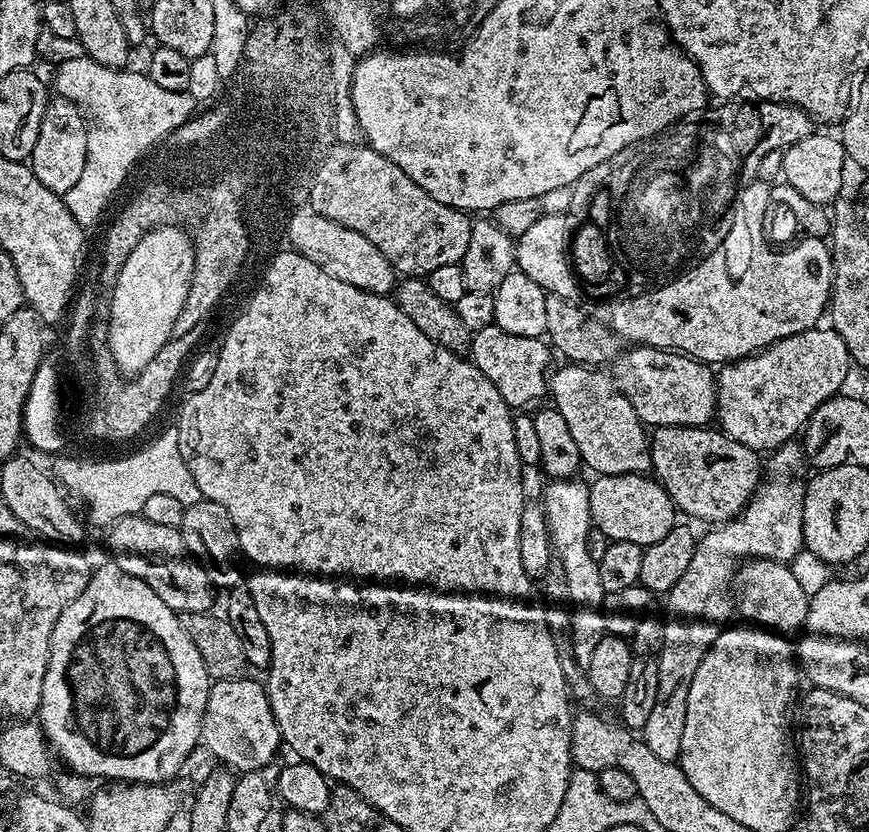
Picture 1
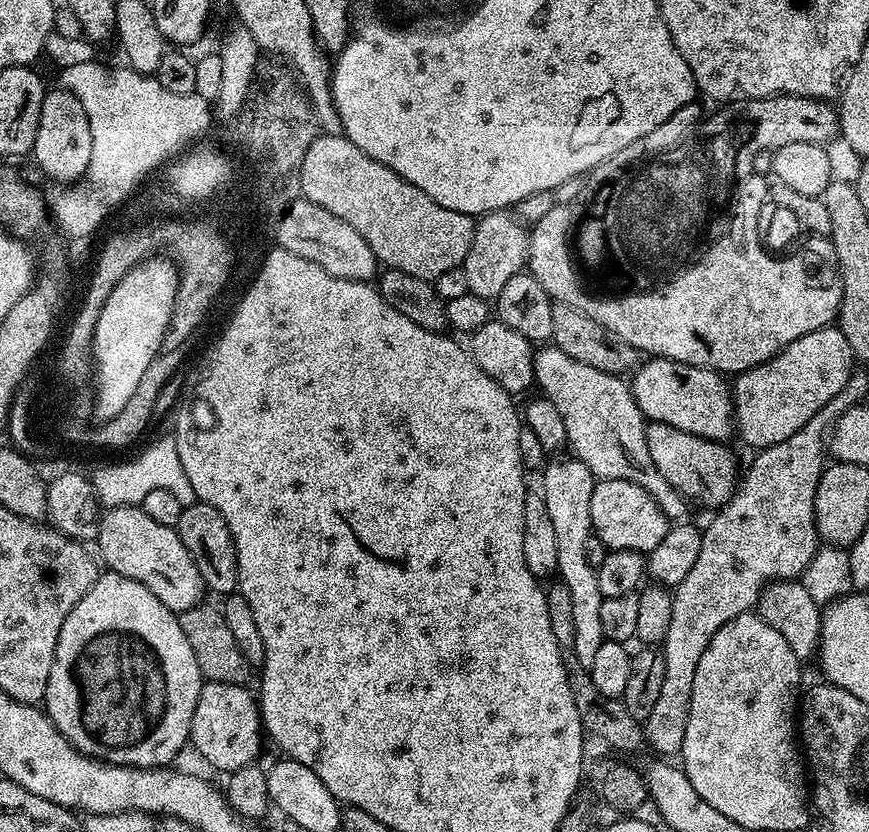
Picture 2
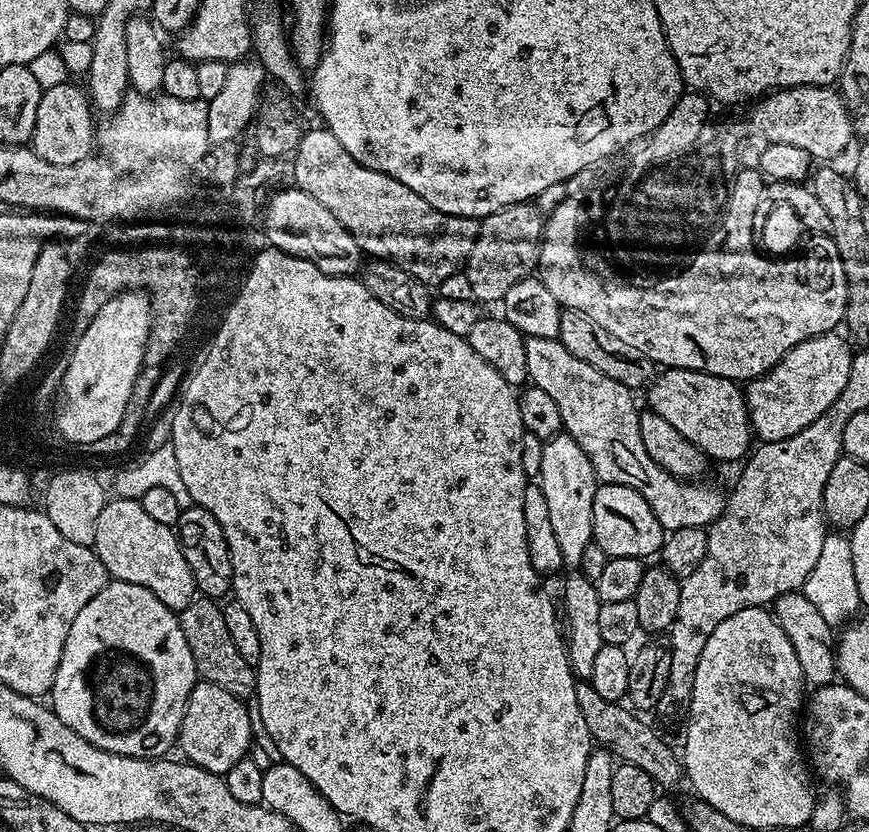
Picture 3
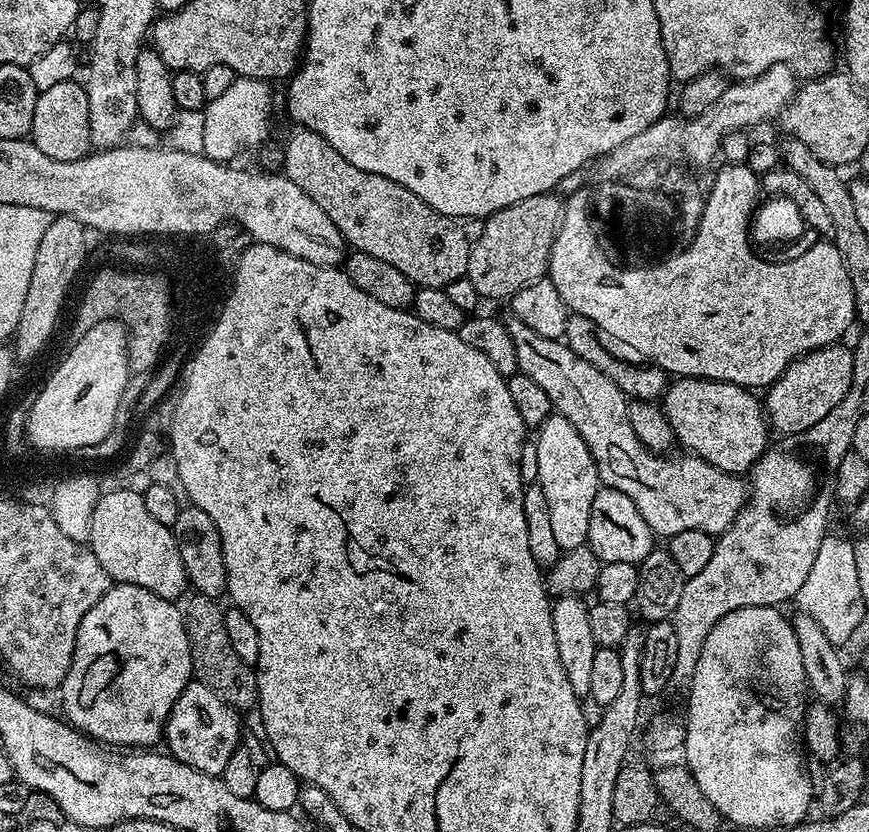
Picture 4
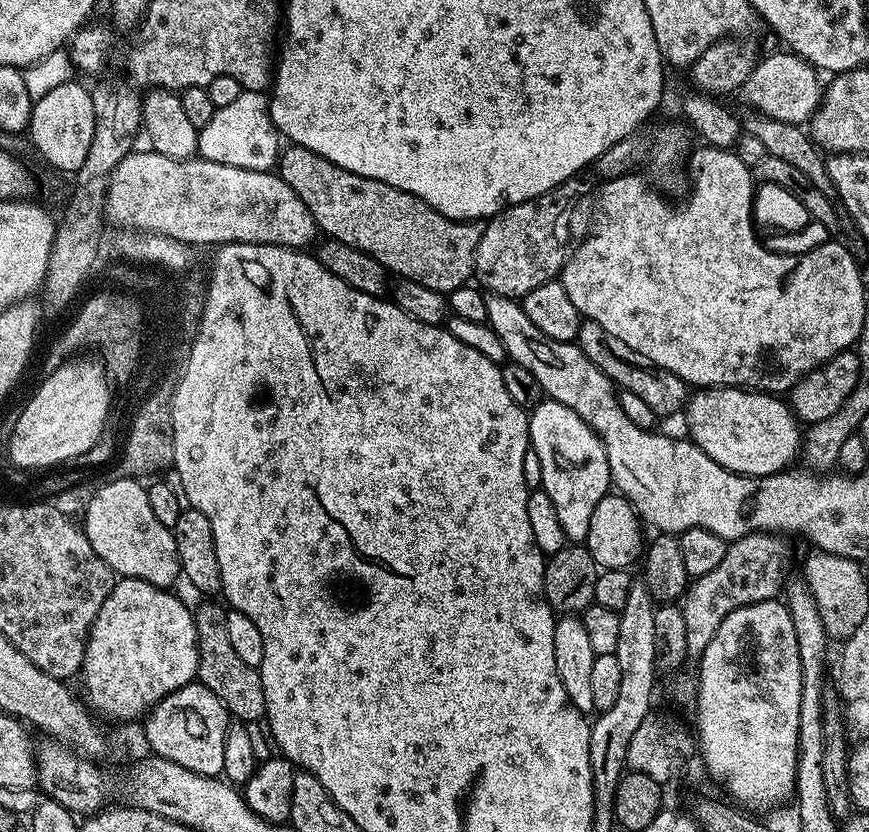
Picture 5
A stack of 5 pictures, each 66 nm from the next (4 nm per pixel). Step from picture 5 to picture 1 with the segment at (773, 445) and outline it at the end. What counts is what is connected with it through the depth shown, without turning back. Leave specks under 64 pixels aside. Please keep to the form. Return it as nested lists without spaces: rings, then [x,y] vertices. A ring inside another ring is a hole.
[[[628,346],[610,368],[618,390],[630,398],[634,414],[653,429],[666,426],[703,428],[711,425],[716,411],[716,377],[713,369],[693,356],[666,348]]]

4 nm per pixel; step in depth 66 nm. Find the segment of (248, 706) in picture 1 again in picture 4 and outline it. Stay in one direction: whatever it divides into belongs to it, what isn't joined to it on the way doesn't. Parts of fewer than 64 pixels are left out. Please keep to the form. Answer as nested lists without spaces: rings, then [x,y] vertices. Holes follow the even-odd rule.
[[[190,682],[182,690],[168,715],[164,726],[163,739],[168,740],[167,751],[176,760],[199,772],[223,777],[230,754],[241,747],[241,713],[231,708],[214,690],[199,682]]]

